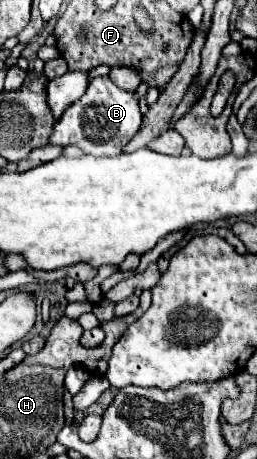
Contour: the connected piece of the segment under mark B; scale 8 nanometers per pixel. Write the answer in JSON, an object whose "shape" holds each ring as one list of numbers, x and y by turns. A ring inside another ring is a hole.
{"shape":[[95,77,87,91,65,109,65,115,55,123,55,131,51,137,53,145,77,145,89,155,97,157,115,157,121,153,123,145,137,133,141,127,141,111,139,99,135,91,123,91,113,85,109,77]]}

